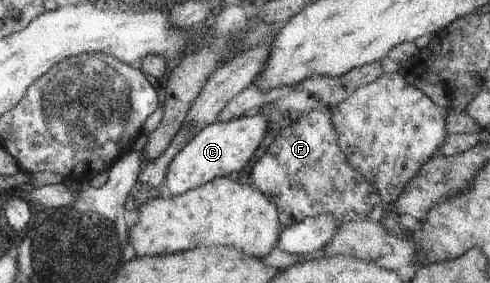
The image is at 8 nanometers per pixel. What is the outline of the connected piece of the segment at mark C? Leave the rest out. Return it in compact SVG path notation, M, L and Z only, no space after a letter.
M260 114L250 117L243 116L230 121L217 120L207 128L200 130L171 161L165 180L167 190L171 195L178 195L207 185L209 181L216 178L227 177L233 172L241 172L253 158L265 134L269 132L270 124L269 116Z

